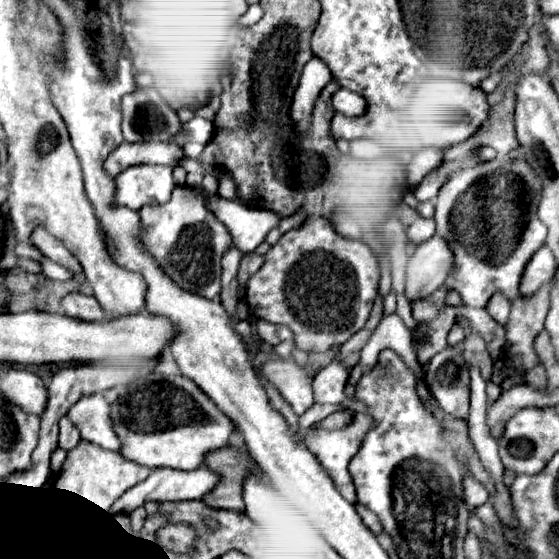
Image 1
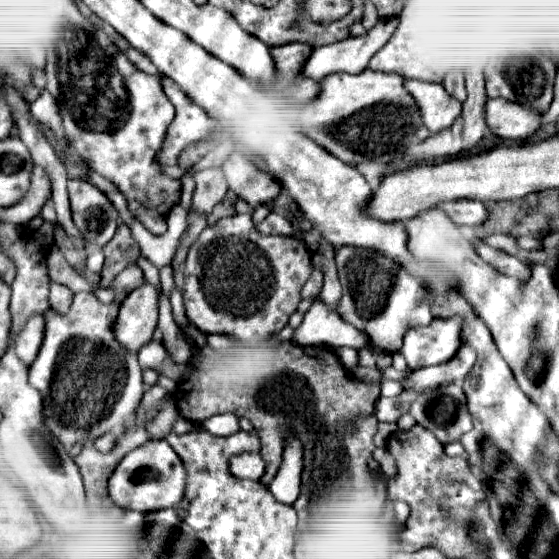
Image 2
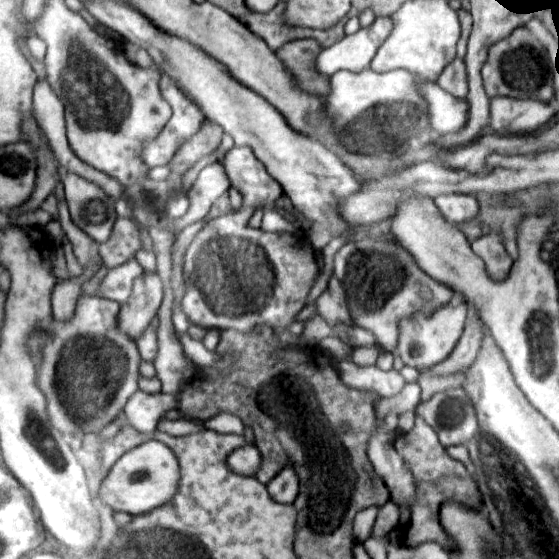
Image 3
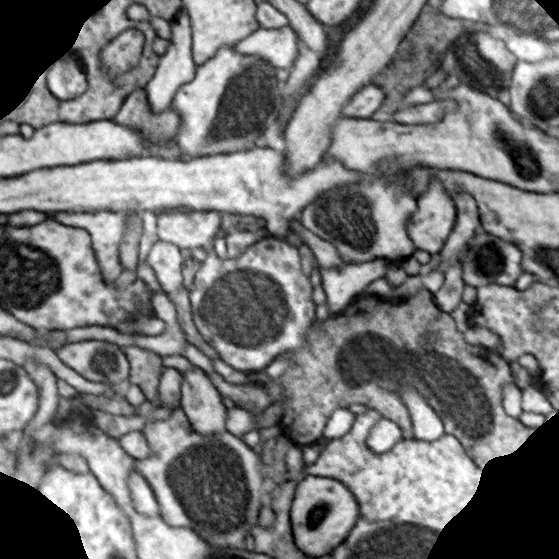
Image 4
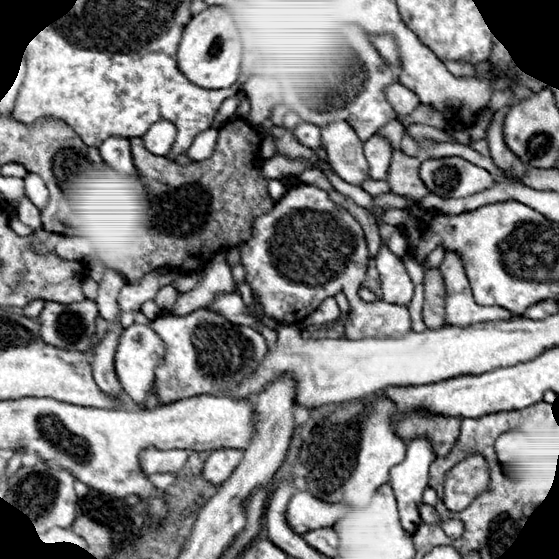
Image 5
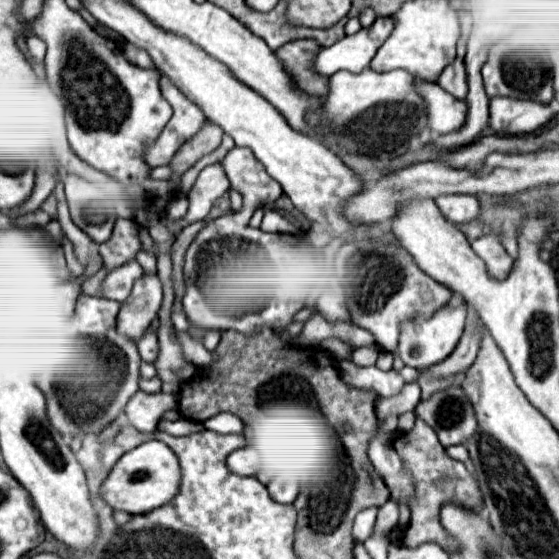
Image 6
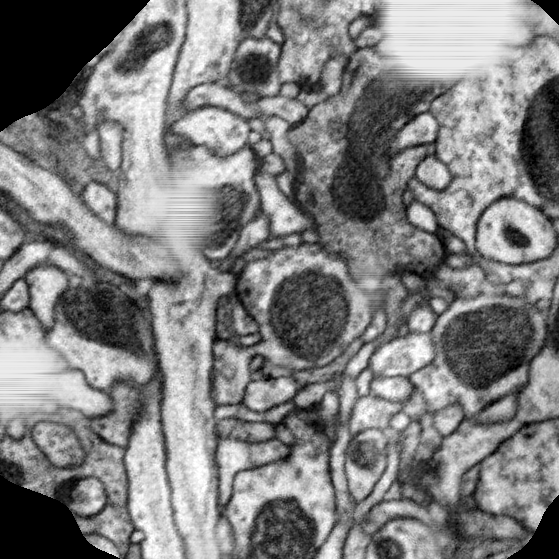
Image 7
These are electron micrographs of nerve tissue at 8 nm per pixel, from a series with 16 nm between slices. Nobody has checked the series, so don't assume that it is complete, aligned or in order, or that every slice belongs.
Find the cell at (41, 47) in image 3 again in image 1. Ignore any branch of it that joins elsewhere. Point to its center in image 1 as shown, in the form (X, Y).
(471, 544)

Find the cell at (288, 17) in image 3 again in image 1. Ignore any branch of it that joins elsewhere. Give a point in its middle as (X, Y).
(180, 537)

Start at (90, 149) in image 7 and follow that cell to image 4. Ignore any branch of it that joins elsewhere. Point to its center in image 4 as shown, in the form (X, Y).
(418, 96)

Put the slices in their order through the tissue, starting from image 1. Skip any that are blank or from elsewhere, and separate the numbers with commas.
1, 2, 4, 7, 5, 6, 3

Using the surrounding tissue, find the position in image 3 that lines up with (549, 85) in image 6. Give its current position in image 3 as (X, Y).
(549, 85)

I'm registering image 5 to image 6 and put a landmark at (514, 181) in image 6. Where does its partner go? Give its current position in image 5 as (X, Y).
(208, 524)

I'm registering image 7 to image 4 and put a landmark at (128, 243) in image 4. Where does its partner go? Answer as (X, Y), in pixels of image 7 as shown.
(246, 432)

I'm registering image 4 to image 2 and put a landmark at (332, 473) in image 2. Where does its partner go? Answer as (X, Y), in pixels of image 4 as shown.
(451, 383)

